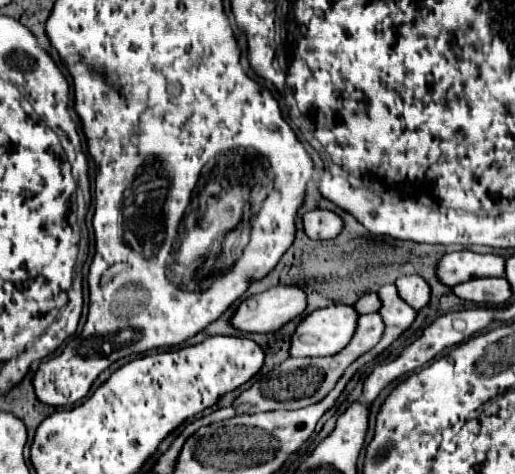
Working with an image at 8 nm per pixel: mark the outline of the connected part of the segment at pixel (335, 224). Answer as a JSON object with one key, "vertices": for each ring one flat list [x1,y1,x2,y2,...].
{"vertices":[[313,210,303,216,305,234,313,240,331,240,343,232,345,222,333,210]]}

